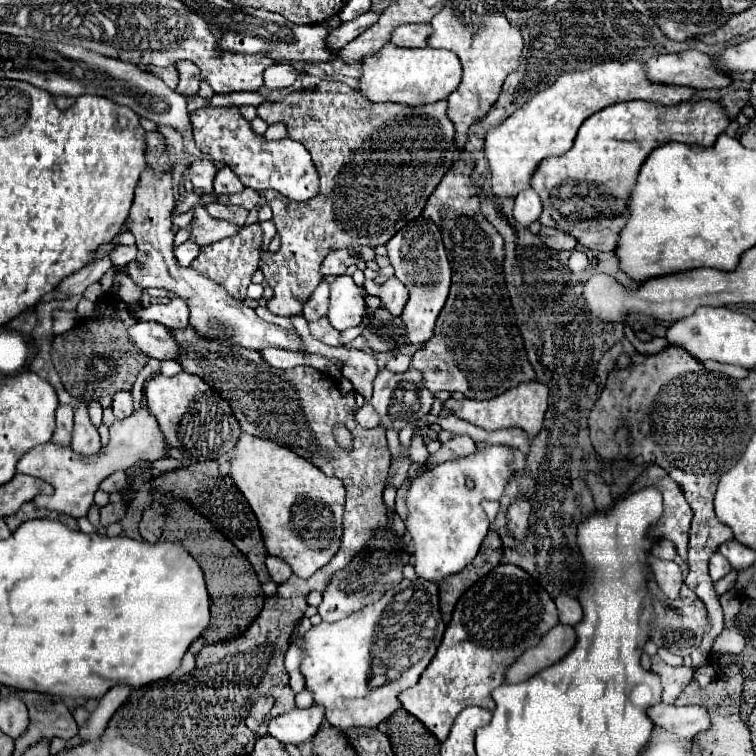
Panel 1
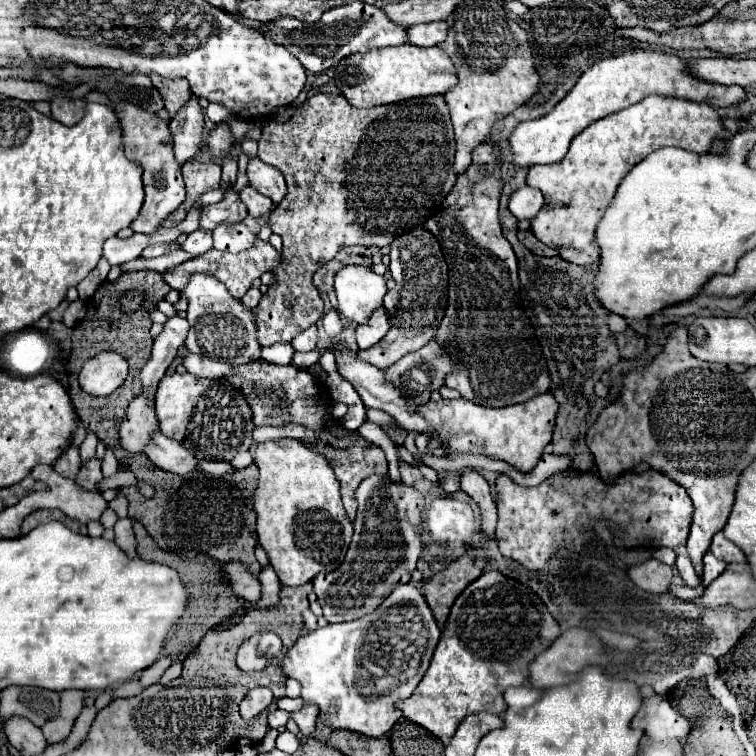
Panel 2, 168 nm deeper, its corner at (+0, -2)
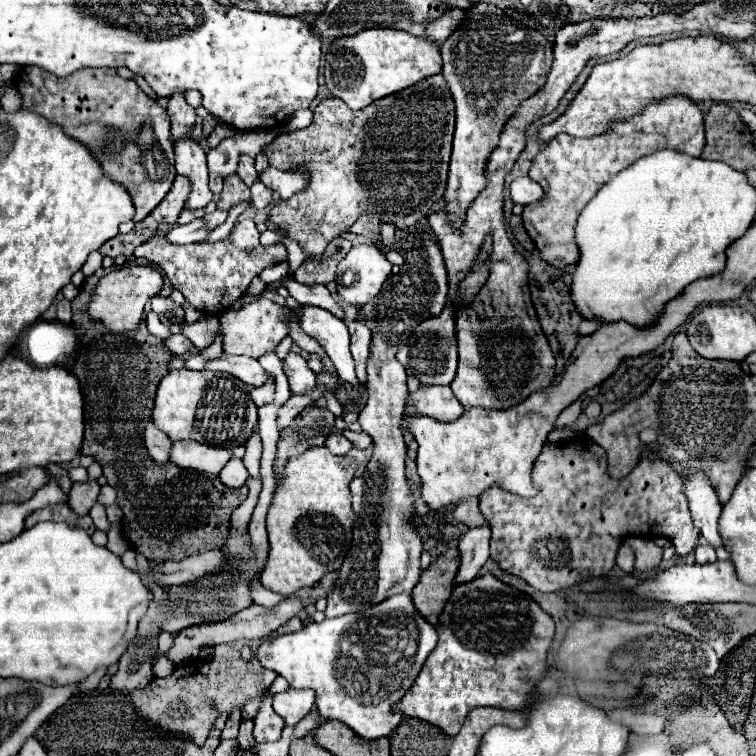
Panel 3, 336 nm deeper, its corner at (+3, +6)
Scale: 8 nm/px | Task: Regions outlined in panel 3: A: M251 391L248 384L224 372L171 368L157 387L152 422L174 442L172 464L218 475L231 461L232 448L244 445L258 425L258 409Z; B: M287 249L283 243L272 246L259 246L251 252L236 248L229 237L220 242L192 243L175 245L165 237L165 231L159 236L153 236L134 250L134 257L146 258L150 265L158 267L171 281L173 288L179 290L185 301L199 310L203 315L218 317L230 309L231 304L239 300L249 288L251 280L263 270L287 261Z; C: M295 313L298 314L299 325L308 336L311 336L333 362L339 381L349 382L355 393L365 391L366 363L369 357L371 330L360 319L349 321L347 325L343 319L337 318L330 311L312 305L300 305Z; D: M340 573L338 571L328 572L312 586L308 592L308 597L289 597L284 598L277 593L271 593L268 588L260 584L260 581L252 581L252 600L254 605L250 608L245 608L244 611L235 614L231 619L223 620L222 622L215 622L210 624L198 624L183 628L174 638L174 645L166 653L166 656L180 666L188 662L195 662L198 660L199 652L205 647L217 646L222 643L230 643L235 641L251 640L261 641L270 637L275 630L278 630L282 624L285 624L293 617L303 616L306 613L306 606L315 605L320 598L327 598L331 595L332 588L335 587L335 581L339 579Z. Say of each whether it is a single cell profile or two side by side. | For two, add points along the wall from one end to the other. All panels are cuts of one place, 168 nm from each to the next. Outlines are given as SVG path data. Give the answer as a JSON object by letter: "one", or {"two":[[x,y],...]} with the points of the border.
{"A":{"two":[[174,442],[178,439],[195,439],[216,447],[231,449]]},"B":"one","C":{"two":[[346,325],[349,335],[349,350],[355,374],[364,386]]},"D":{"two":[[284,599],[271,606],[254,604]]}}

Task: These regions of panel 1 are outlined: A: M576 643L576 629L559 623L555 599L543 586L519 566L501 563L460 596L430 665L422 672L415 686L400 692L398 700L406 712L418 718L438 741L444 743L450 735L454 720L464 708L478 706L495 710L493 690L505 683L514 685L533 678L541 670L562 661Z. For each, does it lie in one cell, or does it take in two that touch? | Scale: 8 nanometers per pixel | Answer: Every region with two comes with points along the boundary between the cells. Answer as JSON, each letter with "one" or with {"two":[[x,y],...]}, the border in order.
{"A":{"two":[[558,624],[537,644],[529,647],[506,670],[505,682]]}}

